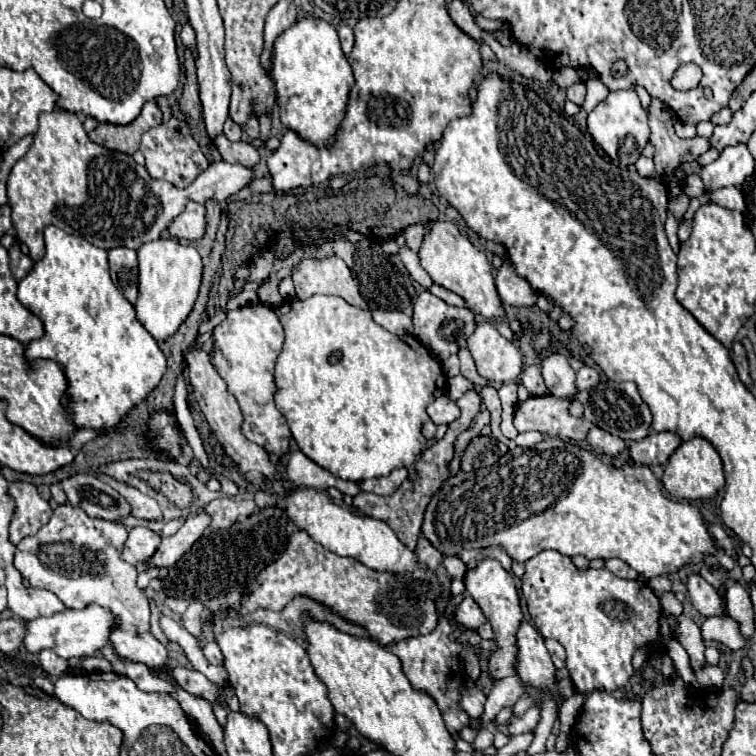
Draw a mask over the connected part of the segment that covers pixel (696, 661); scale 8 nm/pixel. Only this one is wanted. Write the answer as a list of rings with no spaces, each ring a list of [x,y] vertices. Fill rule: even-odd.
[[[677,615],[675,637],[687,649],[687,653],[691,657],[691,667],[693,669],[703,667],[703,663],[705,663],[705,657],[703,657],[705,643],[703,643],[703,639],[699,635],[699,627],[693,623],[693,619],[689,619],[685,615]]]

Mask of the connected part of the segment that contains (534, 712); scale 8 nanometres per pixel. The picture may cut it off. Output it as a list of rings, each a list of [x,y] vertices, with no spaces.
[[[539,707],[529,709],[525,715],[521,717],[511,717],[507,723],[507,735],[515,737],[515,735],[523,735],[523,733],[531,733],[535,729],[539,721]]]

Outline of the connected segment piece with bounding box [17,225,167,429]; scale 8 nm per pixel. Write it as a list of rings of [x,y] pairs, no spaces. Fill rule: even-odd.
[[[45,227],[45,255],[39,259],[33,269],[19,281],[17,297],[19,301],[33,311],[45,325],[43,339],[37,339],[25,347],[27,359],[53,359],[63,365],[65,375],[69,379],[67,401],[73,423],[83,427],[115,427],[121,417],[141,403],[147,393],[155,389],[161,381],[167,363],[161,353],[157,341],[145,331],[145,327],[137,321],[133,305],[123,297],[123,293],[113,285],[107,263],[107,251],[91,245],[83,237],[75,237],[65,233],[59,227]]]

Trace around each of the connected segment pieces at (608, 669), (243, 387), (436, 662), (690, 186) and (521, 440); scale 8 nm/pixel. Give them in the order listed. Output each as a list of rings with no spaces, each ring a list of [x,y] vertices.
[[[541,551],[525,563],[522,577],[523,597],[527,601],[529,615],[543,637],[557,639],[567,651],[567,669],[571,681],[579,693],[591,693],[595,689],[615,691],[629,685],[633,677],[631,659],[637,647],[647,645],[657,635],[657,623],[661,617],[661,605],[657,595],[643,581],[625,581],[615,577],[607,569],[577,569],[569,557],[559,551]]]
[[[263,303],[241,307],[229,311],[225,321],[219,323],[213,331],[213,351],[215,353],[215,369],[223,375],[227,389],[239,401],[243,413],[243,433],[253,443],[261,445],[265,451],[273,453],[279,459],[289,451],[291,431],[287,427],[285,417],[275,407],[275,361],[283,347],[283,327],[275,311]]]
[[[441,615],[439,617],[439,627],[431,635],[421,635],[415,639],[403,639],[399,643],[389,645],[389,651],[401,659],[403,673],[411,681],[415,689],[427,691],[435,703],[439,703],[439,709],[443,711],[443,721],[449,729],[449,733],[459,733],[463,727],[469,725],[467,713],[457,709],[459,701],[459,687],[463,683],[463,673],[459,667],[459,653],[461,653],[461,643],[455,643],[449,639],[451,627],[447,619]]]
[[[689,175],[689,177],[685,179],[683,191],[685,191],[689,197],[699,197],[699,195],[705,191],[705,185],[703,185],[703,181],[701,181],[699,177],[695,177],[695,175]]]
[[[533,431],[533,433],[519,433],[519,435],[515,437],[515,443],[521,445],[521,447],[533,447],[533,445],[539,443],[541,439],[543,439],[543,435],[537,433],[537,431]]]

